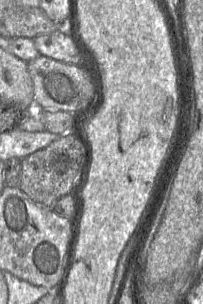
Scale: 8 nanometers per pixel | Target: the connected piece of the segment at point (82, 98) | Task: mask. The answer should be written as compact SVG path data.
M43 55L26 63L33 82L34 102L38 110L81 114L99 102L100 89L87 67L60 62Z

